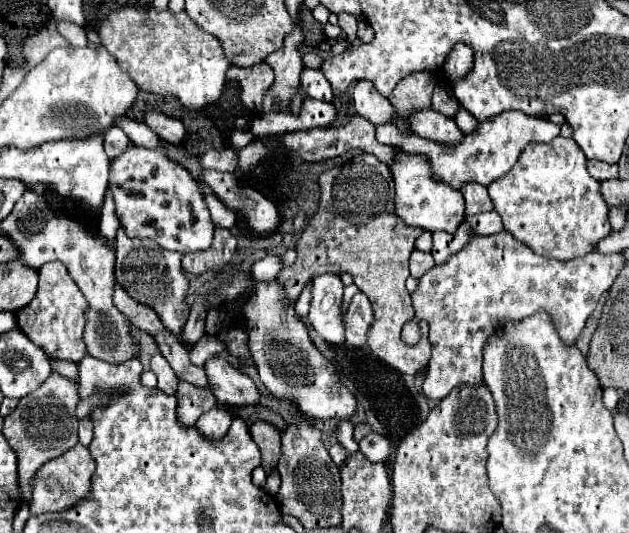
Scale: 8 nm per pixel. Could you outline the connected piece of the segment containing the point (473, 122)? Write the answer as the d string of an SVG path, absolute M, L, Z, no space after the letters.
M463 107L457 109L457 113L455 113L453 119L455 119L457 127L459 127L461 131L465 131L465 133L473 133L473 131L477 129L477 119L475 119L467 109L463 109Z

